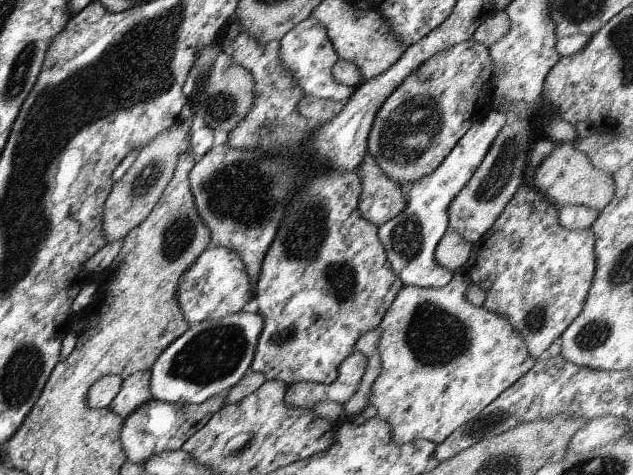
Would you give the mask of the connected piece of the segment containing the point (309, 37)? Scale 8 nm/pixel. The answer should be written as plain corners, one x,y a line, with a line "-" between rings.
308,16
279,39
279,58
303,95
346,102
358,87
338,83
332,77
331,67
338,58
337,53
328,39
326,28
316,18

